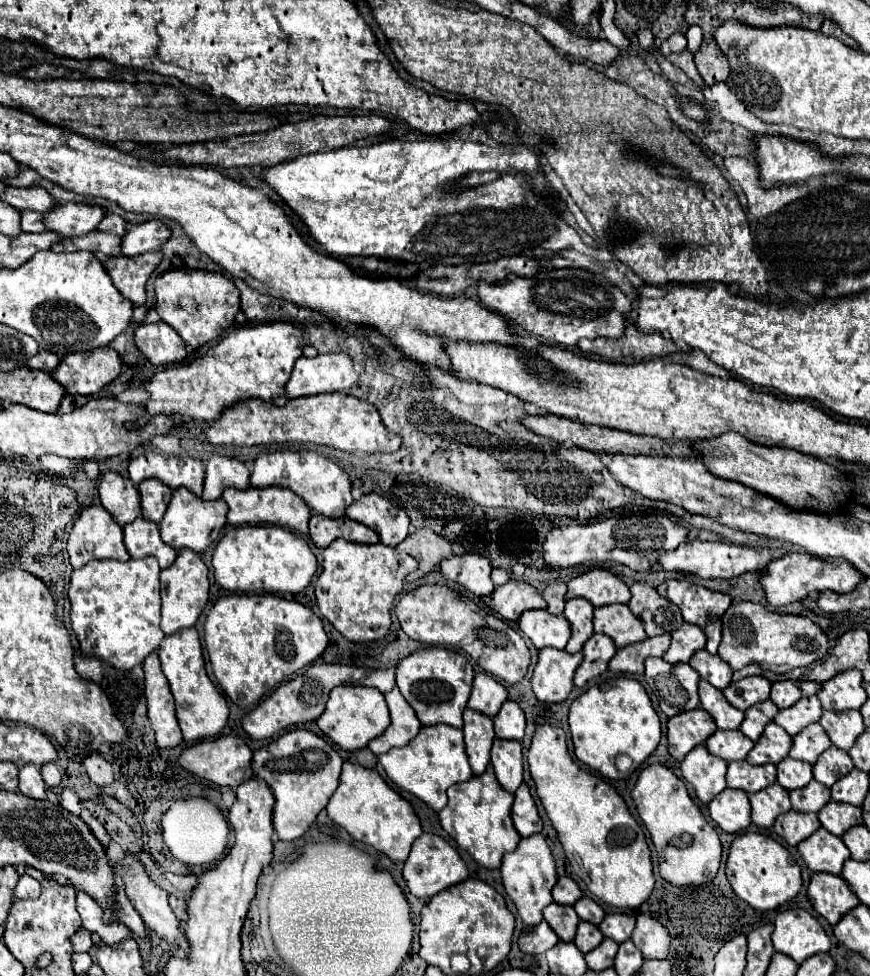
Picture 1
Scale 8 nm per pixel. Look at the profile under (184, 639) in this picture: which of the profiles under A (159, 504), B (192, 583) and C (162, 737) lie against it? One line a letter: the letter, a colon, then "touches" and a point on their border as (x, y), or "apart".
A: apart
B: touches (179, 630)
C: touches (171, 694)

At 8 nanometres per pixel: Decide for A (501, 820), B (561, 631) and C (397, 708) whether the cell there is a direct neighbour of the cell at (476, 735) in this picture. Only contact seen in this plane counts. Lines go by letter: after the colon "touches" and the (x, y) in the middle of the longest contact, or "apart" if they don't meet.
A: touches (483, 771)
B: apart
C: apart

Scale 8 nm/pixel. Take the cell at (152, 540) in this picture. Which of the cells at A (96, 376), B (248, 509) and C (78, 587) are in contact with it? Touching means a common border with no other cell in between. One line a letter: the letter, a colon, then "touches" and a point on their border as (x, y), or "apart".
A: apart
B: apart
C: touches (148, 556)

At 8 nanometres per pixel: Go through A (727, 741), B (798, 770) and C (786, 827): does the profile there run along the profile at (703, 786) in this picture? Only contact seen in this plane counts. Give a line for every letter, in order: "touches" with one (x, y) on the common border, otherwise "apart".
A: touches (714, 754)
B: apart
C: apart

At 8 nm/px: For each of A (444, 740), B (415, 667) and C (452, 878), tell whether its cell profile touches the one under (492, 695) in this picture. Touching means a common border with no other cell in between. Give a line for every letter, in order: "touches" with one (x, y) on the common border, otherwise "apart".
A: apart
B: touches (470, 690)
C: apart

